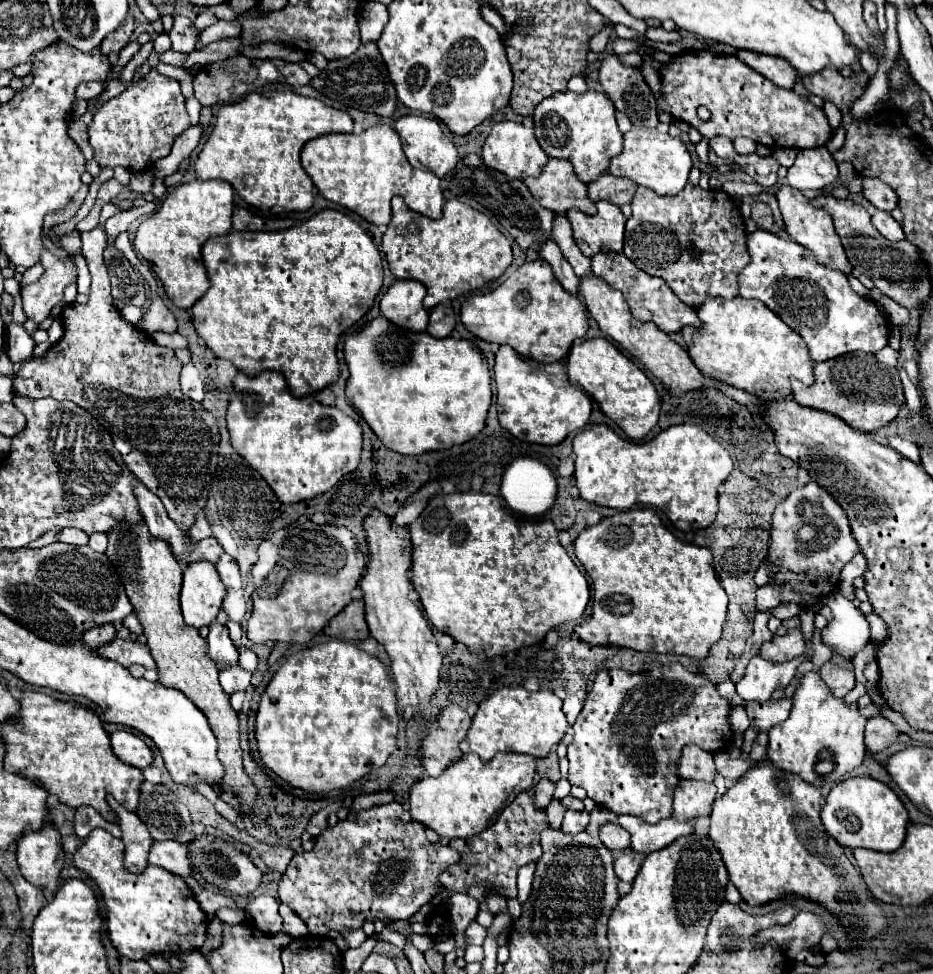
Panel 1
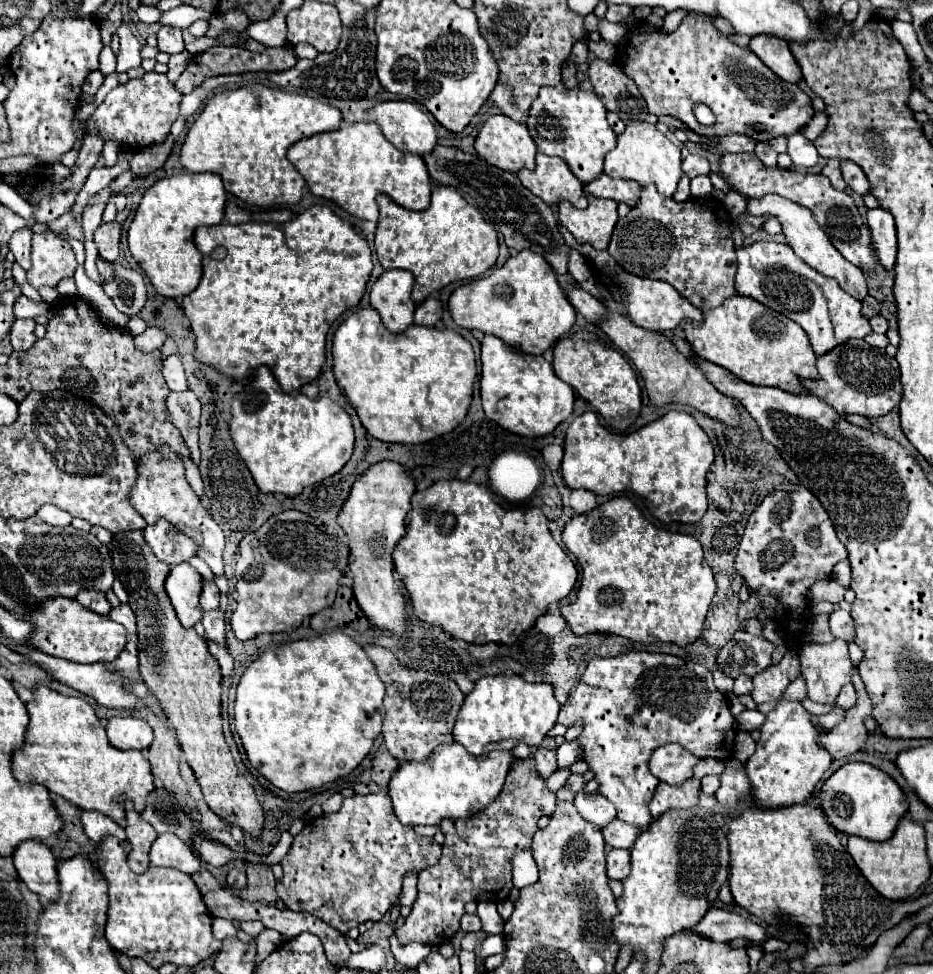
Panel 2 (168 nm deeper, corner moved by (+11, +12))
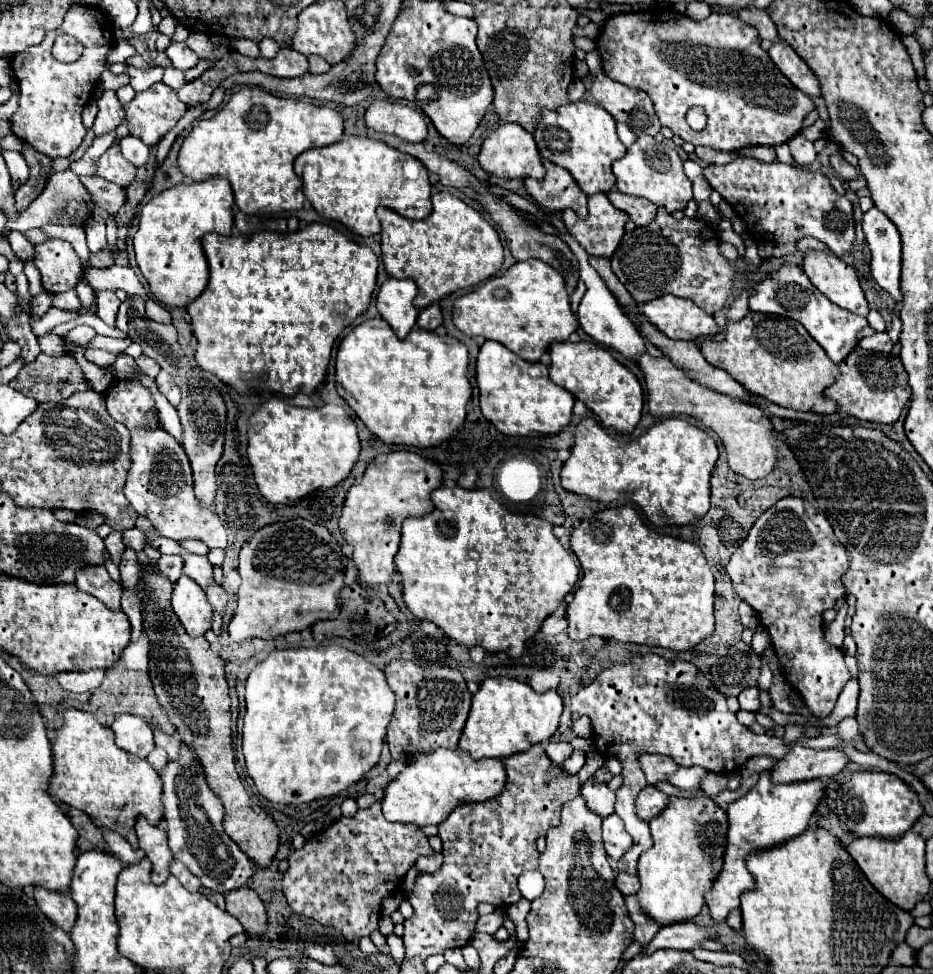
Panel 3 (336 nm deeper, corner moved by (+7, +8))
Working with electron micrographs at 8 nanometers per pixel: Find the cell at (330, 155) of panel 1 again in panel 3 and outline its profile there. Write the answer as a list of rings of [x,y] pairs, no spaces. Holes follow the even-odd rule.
[[[343,136],[343,140],[337,144],[303,152],[295,160],[295,174],[303,180],[305,196],[321,216],[341,222],[347,230],[359,236],[376,236],[381,232],[380,221],[375,216],[377,206],[391,208],[393,212],[399,212],[409,220],[427,218],[431,212],[431,186],[423,163],[409,154],[399,152],[397,148],[391,148],[367,136]]]

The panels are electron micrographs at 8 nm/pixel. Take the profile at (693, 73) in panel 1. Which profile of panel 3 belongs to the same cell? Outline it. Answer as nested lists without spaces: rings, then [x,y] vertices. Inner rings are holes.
[[[669,8],[643,10],[609,16],[603,26],[599,28],[595,46],[601,60],[605,60],[605,74],[615,82],[645,90],[655,104],[661,126],[671,128],[673,134],[681,136],[693,146],[735,152],[747,146],[785,144],[801,132],[803,118],[815,110],[813,100],[795,88],[761,48],[759,32],[733,14],[713,12],[705,20],[691,20],[689,16]],[[691,106],[703,106],[709,118],[707,126],[701,132],[691,130],[685,122],[685,114]]]

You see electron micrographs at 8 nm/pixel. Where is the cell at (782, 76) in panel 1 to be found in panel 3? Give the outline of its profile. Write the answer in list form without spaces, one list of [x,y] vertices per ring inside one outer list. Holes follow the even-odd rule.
[[[777,40],[773,42],[771,50],[769,50],[771,60],[775,62],[775,66],[807,96],[815,98],[821,96],[821,86],[817,76],[809,70],[809,66],[797,56],[797,52],[785,44],[785,40]]]

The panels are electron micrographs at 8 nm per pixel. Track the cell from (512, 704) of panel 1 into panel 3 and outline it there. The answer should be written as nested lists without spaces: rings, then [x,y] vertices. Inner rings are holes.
[[[485,678],[479,686],[479,692],[473,696],[459,748],[469,752],[475,760],[507,758],[511,754],[525,752],[555,734],[561,712],[563,700],[557,690],[537,694],[529,684],[515,678]]]

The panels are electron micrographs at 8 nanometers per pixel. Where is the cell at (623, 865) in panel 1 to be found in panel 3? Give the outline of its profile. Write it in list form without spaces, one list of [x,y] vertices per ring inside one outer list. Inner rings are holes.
[[[619,872],[619,874],[617,874],[615,884],[617,884],[617,888],[623,892],[623,896],[637,894],[637,892],[641,890],[639,878],[637,878],[637,876],[633,876],[633,874],[625,874],[625,872]]]

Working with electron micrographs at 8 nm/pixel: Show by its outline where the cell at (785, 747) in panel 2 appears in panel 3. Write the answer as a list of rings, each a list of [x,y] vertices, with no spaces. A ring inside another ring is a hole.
[[[765,770],[757,782],[757,786],[743,798],[729,804],[729,830],[727,830],[727,848],[723,856],[723,868],[713,882],[713,886],[705,892],[705,900],[709,906],[709,914],[715,922],[723,922],[733,908],[739,908],[739,900],[743,892],[755,890],[755,878],[745,866],[745,860],[751,852],[769,850],[777,844],[785,844],[787,840],[797,838],[809,826],[813,812],[823,796],[825,782],[797,782],[797,784],[773,784],[771,772]]]

